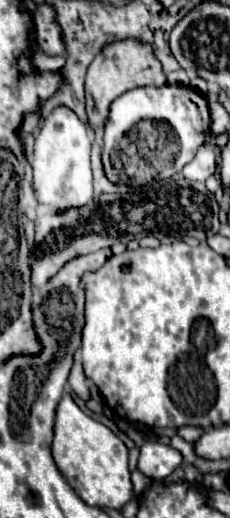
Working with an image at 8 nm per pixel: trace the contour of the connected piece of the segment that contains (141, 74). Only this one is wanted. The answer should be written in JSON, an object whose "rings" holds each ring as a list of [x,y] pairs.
{"rings":[[[117,39],[107,43],[99,55],[93,59],[93,63],[89,65],[87,71],[87,79],[85,79],[85,95],[87,95],[87,115],[89,115],[89,125],[93,127],[93,131],[99,135],[101,133],[101,125],[107,119],[109,113],[109,105],[123,95],[129,89],[135,87],[143,87],[143,85],[151,85],[151,87],[161,87],[165,85],[165,73],[161,67],[161,61],[157,59],[153,47],[147,41],[141,39]]]}

